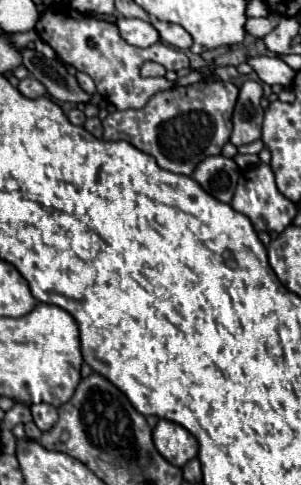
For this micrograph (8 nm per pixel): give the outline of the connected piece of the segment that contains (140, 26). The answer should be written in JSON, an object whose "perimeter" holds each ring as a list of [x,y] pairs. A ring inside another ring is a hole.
{"perimeter":[[[119,18],[117,26],[119,26],[121,36],[133,46],[147,48],[147,46],[153,46],[155,42],[159,42],[159,32],[149,22],[143,22],[137,18],[129,18],[129,20]]]}

